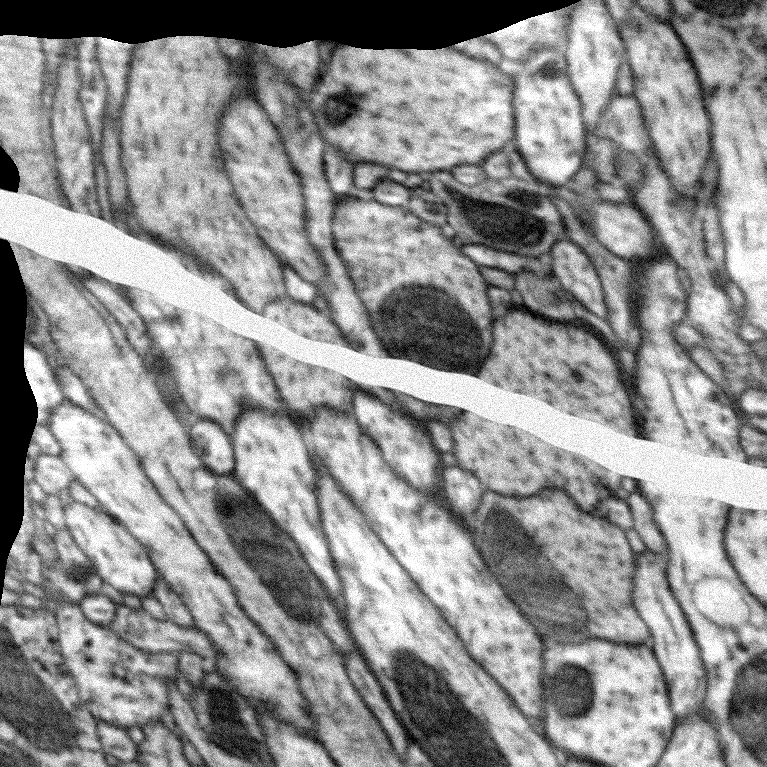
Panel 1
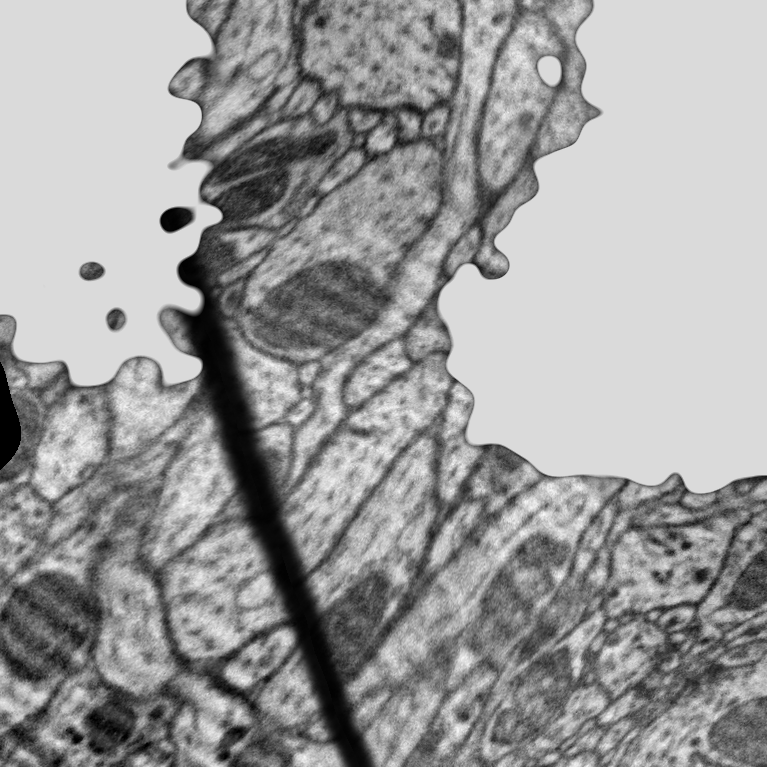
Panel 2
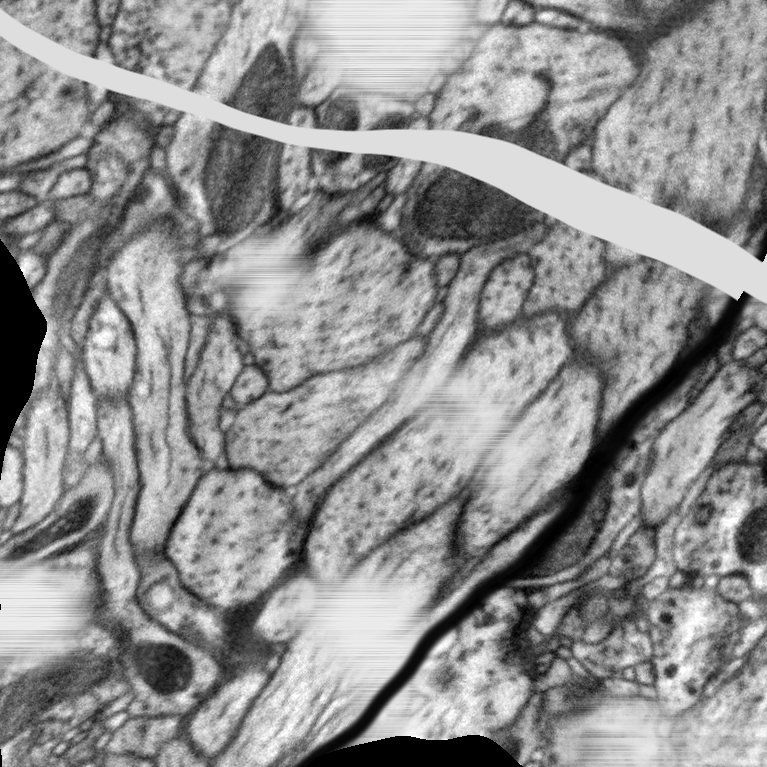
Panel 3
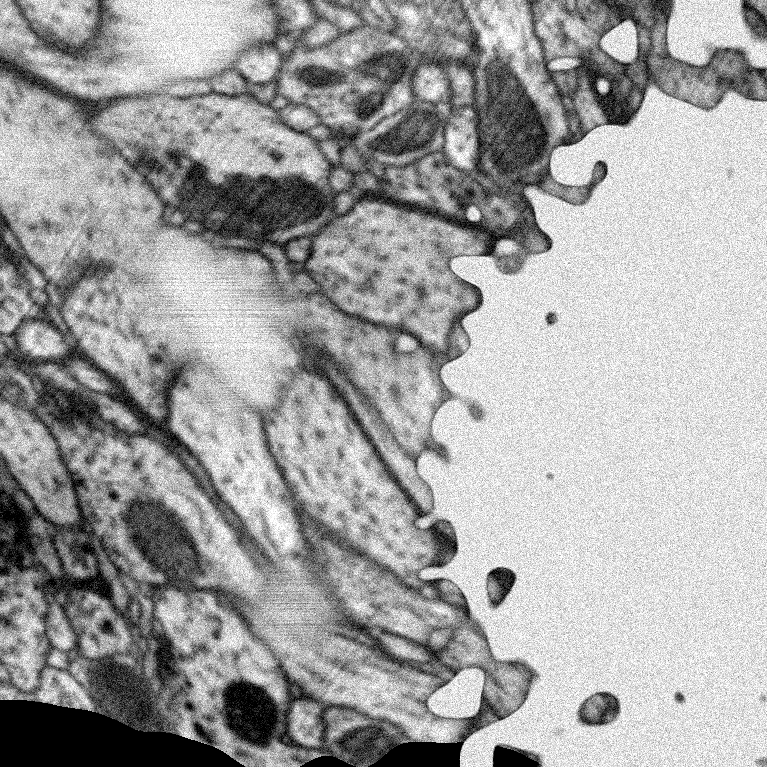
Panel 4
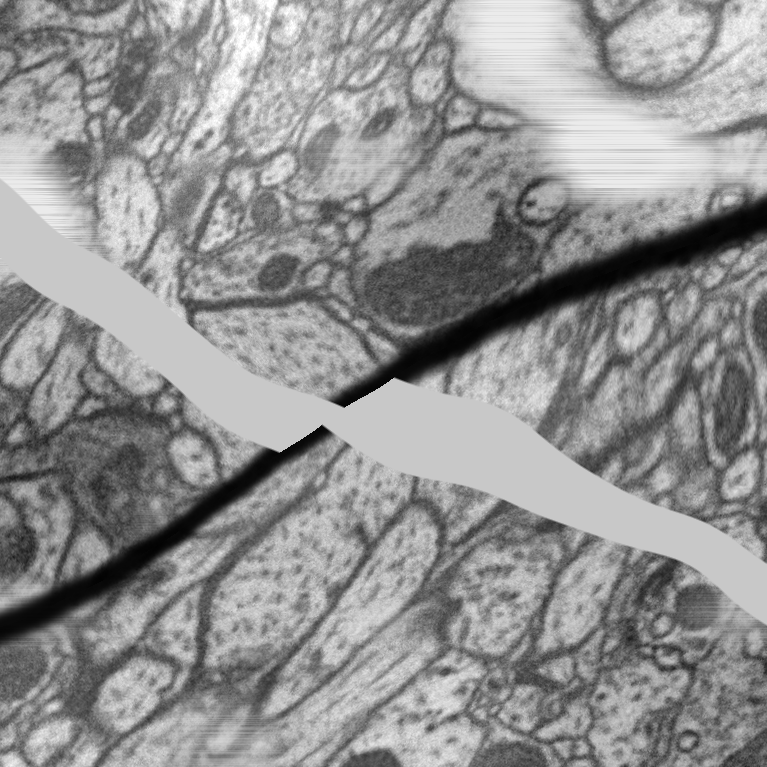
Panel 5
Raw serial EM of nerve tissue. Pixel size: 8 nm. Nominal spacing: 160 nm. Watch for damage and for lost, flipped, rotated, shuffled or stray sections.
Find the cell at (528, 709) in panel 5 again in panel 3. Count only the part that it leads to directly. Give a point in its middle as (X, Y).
(628, 642)

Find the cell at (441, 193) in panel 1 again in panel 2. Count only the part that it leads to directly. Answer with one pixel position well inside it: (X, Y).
(266, 176)

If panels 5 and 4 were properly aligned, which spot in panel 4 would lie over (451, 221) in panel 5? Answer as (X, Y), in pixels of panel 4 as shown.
(236, 161)

